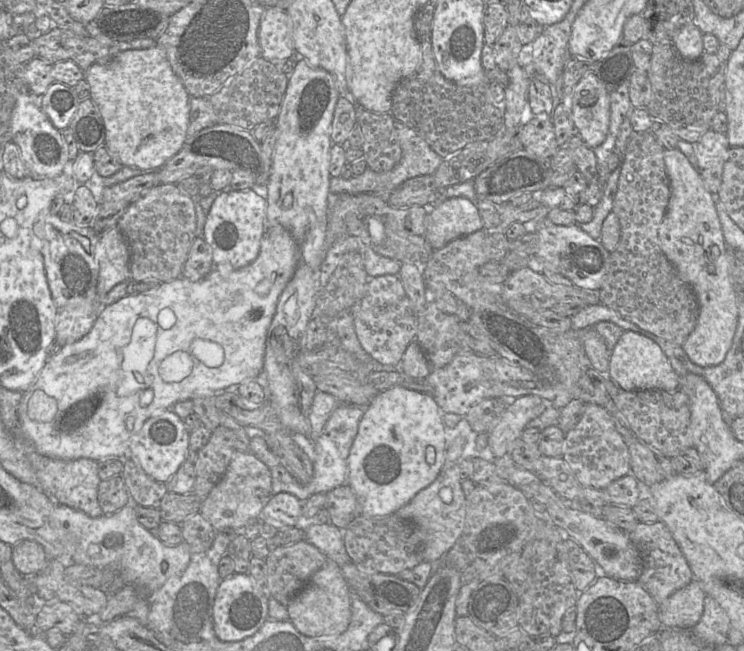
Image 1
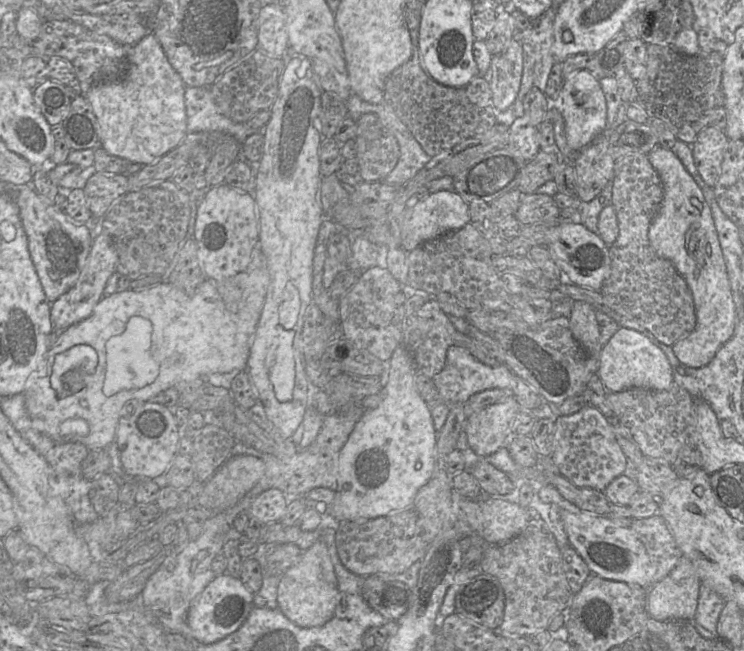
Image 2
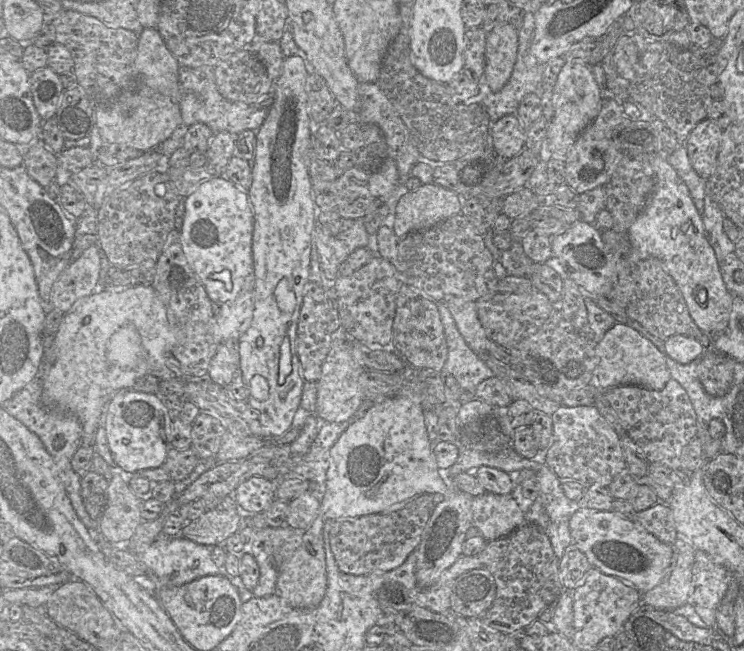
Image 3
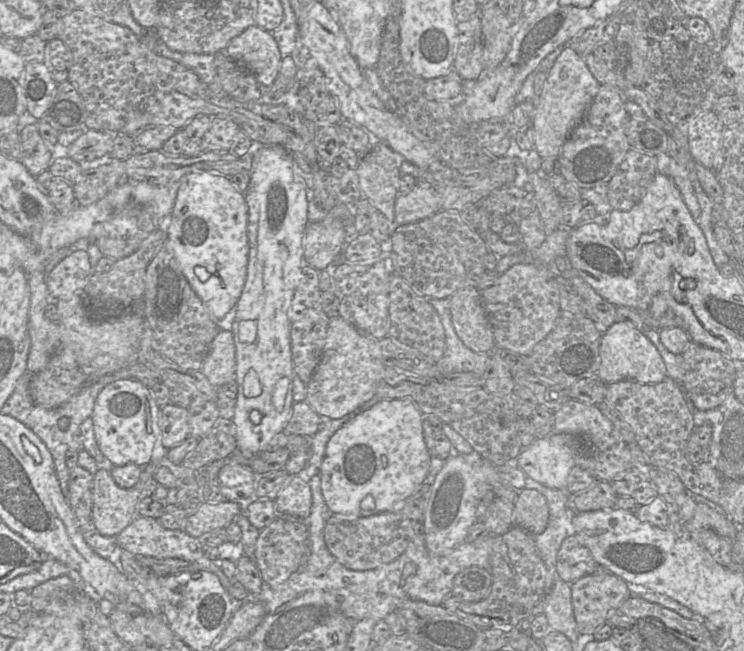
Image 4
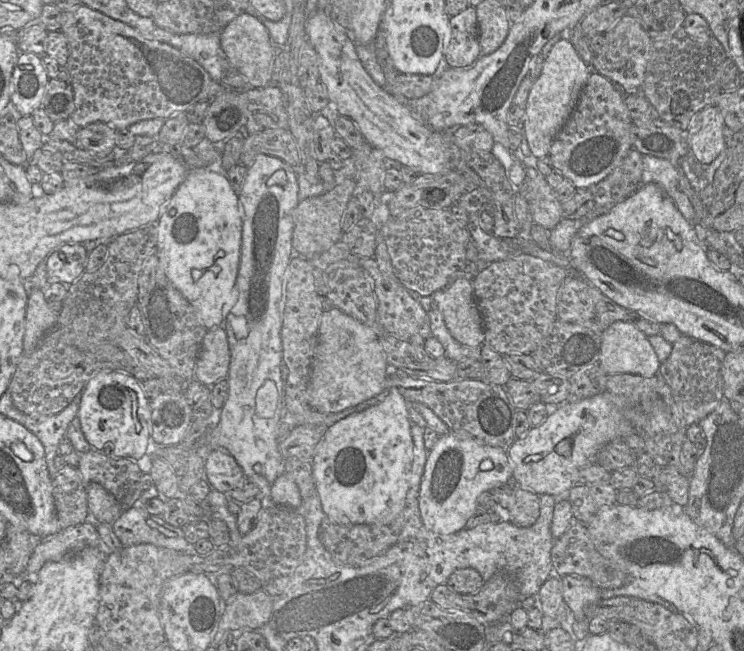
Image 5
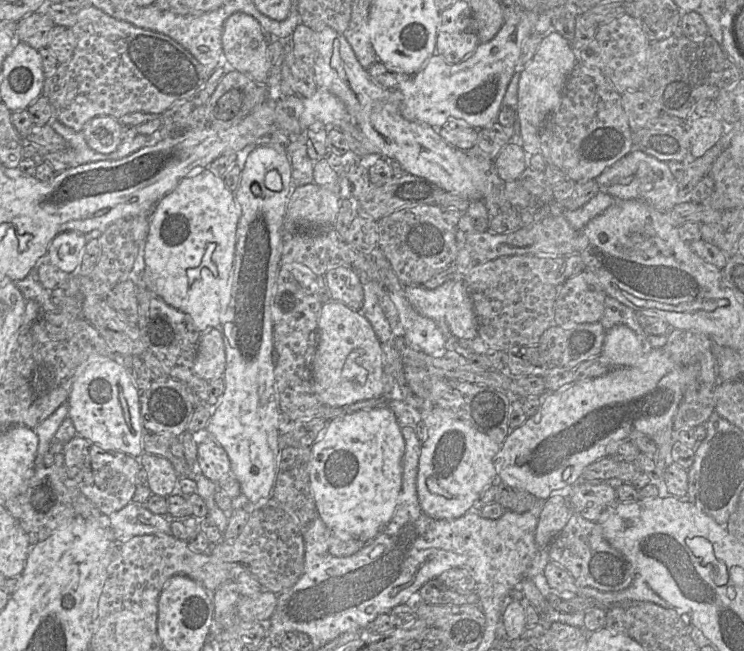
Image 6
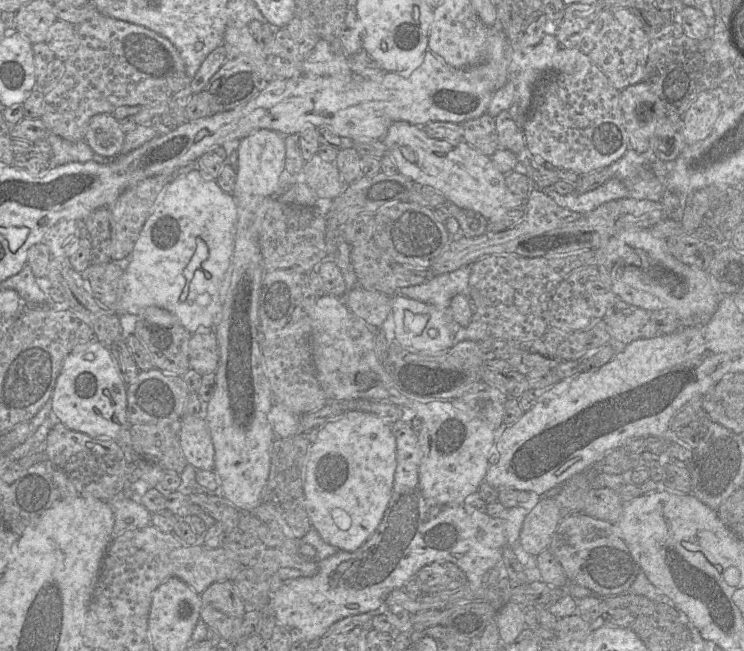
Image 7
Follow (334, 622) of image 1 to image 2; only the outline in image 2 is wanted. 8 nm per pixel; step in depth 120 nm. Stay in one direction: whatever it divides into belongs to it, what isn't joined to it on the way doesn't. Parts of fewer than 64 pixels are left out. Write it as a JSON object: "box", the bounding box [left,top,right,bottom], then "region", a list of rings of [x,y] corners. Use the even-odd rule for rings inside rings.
{"box":[277,539,338,626],"region":[[[319,539],[280,577],[277,585],[278,609],[294,624],[322,626],[334,615],[338,603],[338,585],[326,543]]]}

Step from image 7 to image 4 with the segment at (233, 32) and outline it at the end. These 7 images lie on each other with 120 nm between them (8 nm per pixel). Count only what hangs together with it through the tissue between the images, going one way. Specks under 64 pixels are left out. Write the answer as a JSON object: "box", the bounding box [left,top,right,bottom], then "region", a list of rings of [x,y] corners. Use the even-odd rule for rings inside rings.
{"box":[225,24,282,89],"region":[[[257,24],[233,38],[225,53],[249,70],[265,89],[279,74],[282,56],[278,45],[272,33]]]}

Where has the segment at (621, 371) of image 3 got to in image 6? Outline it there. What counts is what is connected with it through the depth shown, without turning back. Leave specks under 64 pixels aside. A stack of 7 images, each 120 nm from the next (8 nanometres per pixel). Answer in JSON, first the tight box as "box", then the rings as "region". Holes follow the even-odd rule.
{"box":[600,325,648,367],"region":[[[618,325],[606,333],[603,350],[600,356],[606,359],[610,367],[631,367],[641,361],[648,347],[638,335],[625,325]]]}

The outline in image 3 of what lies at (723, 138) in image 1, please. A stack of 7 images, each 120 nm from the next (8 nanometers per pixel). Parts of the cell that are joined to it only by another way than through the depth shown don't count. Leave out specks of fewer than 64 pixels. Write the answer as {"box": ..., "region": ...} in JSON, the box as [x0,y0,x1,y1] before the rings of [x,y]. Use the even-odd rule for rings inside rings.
{"box":[685,118,723,179],"region":[[[706,118],[696,125],[685,142],[693,168],[704,179],[709,179],[715,170],[723,131]]]}

